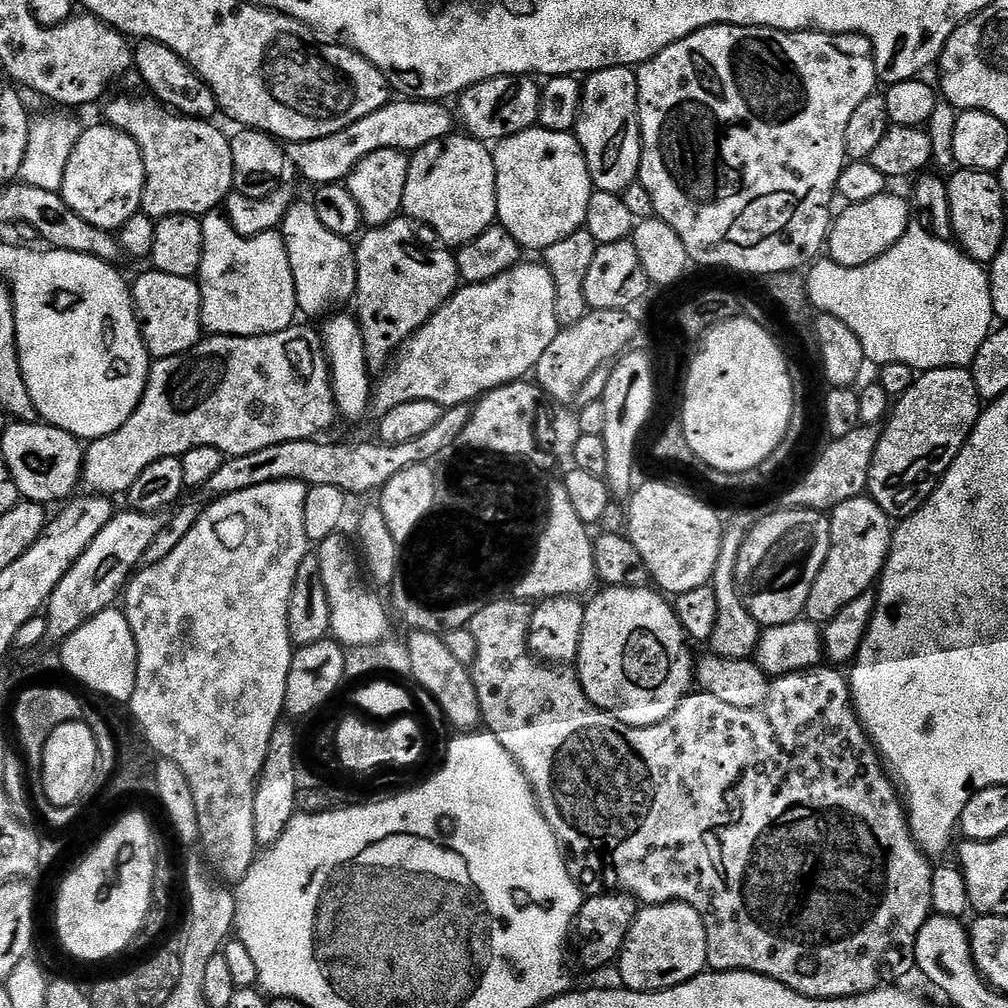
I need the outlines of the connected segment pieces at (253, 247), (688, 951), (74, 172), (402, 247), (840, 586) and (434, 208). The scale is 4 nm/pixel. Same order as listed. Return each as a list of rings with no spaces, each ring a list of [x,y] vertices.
[[[227,219],[207,221],[204,224],[204,253],[200,259],[198,283],[200,323],[217,336],[269,336],[275,332],[286,332],[293,327],[292,319],[298,316],[288,251],[283,235],[276,230],[260,232],[256,236],[240,236]]]
[[[689,904],[644,906],[636,913],[618,957],[619,983],[632,992],[665,992],[693,980],[708,968],[708,935],[704,917]]]
[[[115,126],[88,128],[79,133],[73,146],[59,192],[65,206],[78,218],[115,233],[140,211],[144,193],[144,163],[139,146]]]
[[[397,218],[389,224],[369,227],[360,245],[357,243],[354,248],[354,315],[364,339],[364,355],[372,362],[387,361],[451,298],[461,283],[455,255],[451,251],[424,253],[412,241],[411,226],[407,219]]]
[[[867,494],[842,502],[837,508],[831,509],[830,516],[832,516],[832,541],[828,544],[828,557],[825,558],[820,572],[818,568],[815,573],[808,601],[804,607],[804,616],[817,626],[823,626],[829,620],[833,620],[838,610],[850,606],[854,598],[865,595],[869,591],[868,587],[871,584],[873,587],[879,581],[880,573],[884,570],[884,562],[888,559],[888,550],[892,547],[894,531],[893,521]]]
[[[453,134],[429,139],[423,148],[415,149],[414,155],[408,162],[402,212],[405,217],[413,221],[421,220],[422,223],[429,224],[446,243],[456,244],[455,246],[469,244],[474,238],[482,235],[487,228],[493,227],[497,223],[496,171],[489,145],[474,140],[467,134],[461,136]]]

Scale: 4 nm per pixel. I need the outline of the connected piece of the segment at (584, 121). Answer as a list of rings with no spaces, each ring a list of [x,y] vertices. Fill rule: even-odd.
[[[626,67],[607,68],[601,72],[591,73],[583,81],[580,103],[580,114],[575,123],[574,135],[580,141],[580,151],[584,154],[592,187],[598,192],[623,193],[623,188],[635,185],[640,175],[640,95],[636,72],[631,67]]]

